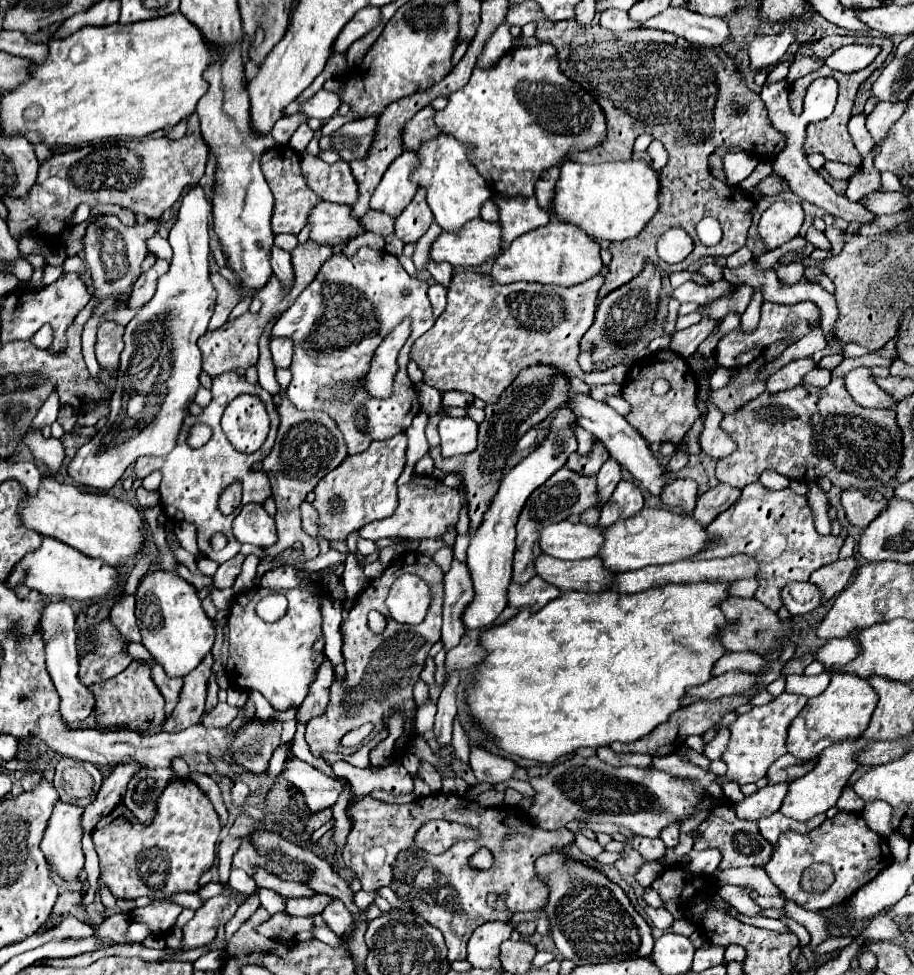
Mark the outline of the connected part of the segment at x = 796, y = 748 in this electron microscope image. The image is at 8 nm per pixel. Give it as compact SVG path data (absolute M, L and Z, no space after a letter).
M831 675L829 687L807 701L803 711L793 719L787 731L787 751L799 761L817 761L821 751L831 743L845 739L859 739L863 731L869 727L869 719L877 707L877 693L869 687L869 681L857 675Z

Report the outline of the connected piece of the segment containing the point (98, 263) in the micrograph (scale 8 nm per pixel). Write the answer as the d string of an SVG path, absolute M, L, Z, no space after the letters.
M101 217L87 227L87 235L83 239L83 243L85 243L83 255L85 255L87 267L93 277L93 285L97 287L95 297L101 299L101 303L93 315L103 315L107 311L113 311L117 295L131 291L133 283L139 277L139 267L149 251L147 239L153 237L157 231L159 231L159 219L147 219L145 225L127 227L117 217Z

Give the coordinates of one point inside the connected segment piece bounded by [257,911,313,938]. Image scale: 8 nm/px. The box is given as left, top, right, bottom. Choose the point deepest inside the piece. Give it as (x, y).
(282, 921)

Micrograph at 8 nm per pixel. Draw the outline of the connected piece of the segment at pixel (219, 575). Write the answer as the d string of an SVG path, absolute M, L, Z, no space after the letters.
M239 553L237 557L233 557L233 559L229 559L227 563L219 565L219 569L217 569L215 577L213 577L213 579L215 579L215 587L217 587L217 589L233 587L235 579L237 579L239 573L241 573L241 565L243 565L243 561L245 561L245 555Z

